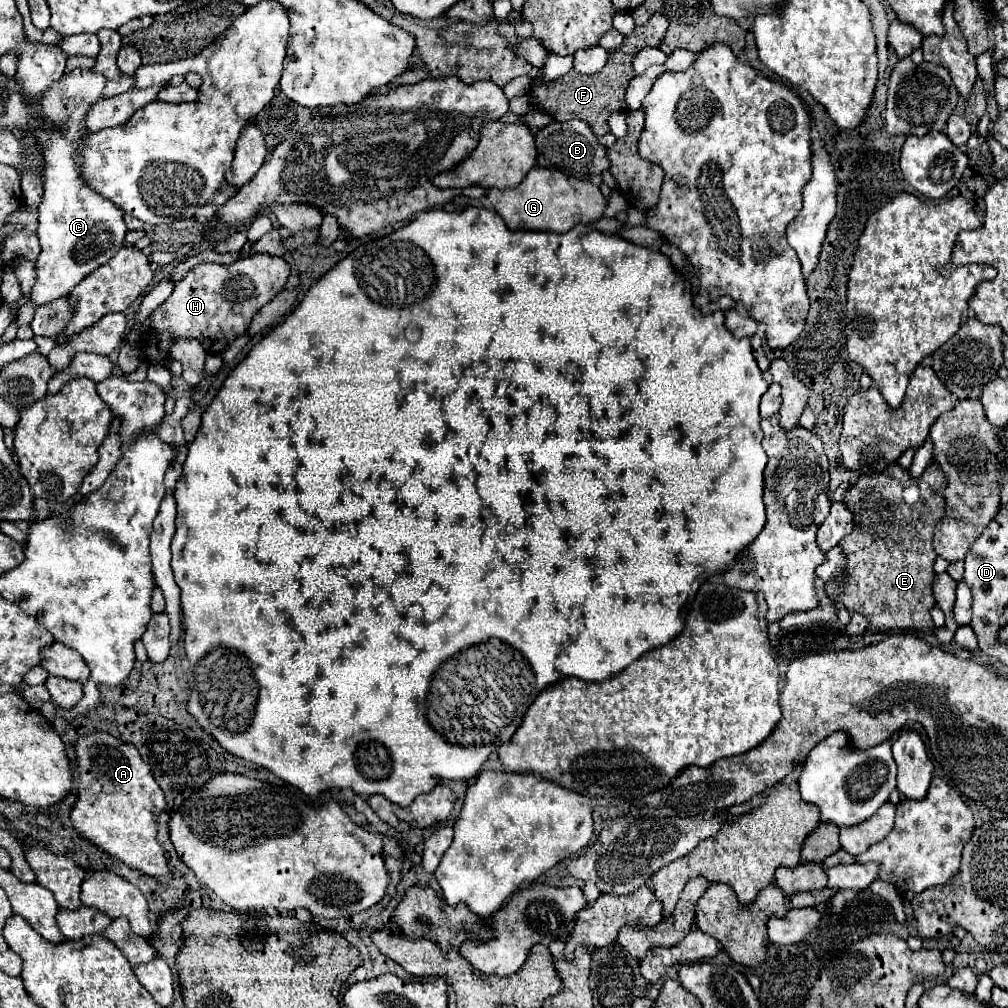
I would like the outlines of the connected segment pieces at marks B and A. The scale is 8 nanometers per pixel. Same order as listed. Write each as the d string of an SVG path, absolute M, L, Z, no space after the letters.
M572 119L572 121L564 121L564 123L554 121L548 127L540 129L536 133L536 151L538 151L538 159L536 159L538 167L558 169L558 171L570 173L572 177L578 177L578 179L586 179L588 175L602 173L604 169L610 167L604 145L600 145L598 137L592 133L592 129L580 119Z
M104 731L80 735L74 743L78 791L70 819L74 827L96 847L124 861L146 875L160 877L166 883L170 869L164 849L156 841L156 819L164 811L164 793L152 777L152 769L140 757L140 751Z

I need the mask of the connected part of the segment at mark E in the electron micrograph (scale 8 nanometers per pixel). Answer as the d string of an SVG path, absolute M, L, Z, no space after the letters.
M890 463L888 469L876 475L860 477L850 491L844 495L844 503L854 513L854 531L840 541L846 555L846 567L826 583L826 595L836 607L846 607L848 611L862 613L868 619L868 631L884 633L926 633L934 635L934 623L930 617L936 605L932 595L932 579L936 575L934 561L936 551L932 547L932 537L938 521L944 517L944 489L946 473L930 463L922 477L910 479L908 471L898 463Z

